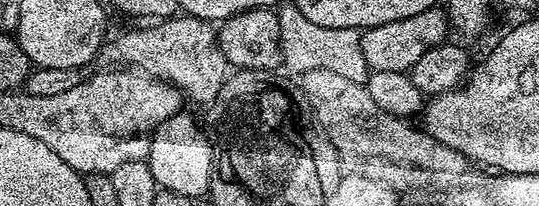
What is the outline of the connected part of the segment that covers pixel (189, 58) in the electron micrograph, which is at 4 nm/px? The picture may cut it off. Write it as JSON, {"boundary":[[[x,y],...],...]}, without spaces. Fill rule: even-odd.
{"boundary":[[[175,16],[163,18],[153,24],[146,24],[143,30],[128,30],[124,34],[118,34],[114,39],[103,41],[102,48],[98,52],[97,61],[106,68],[126,67],[141,70],[143,74],[149,74],[151,78],[158,78],[161,82],[172,84],[177,90],[182,91],[187,99],[194,102],[209,104],[220,92],[220,88],[226,83],[228,77],[228,63],[224,52],[220,52],[218,43],[218,31],[211,23],[203,18],[191,18],[189,16]]]}

